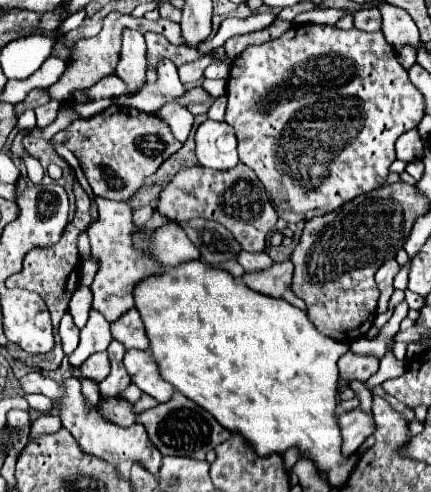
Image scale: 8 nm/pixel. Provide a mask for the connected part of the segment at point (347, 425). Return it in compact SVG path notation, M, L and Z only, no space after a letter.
M354 408L352 412L340 412L338 424L342 432L342 454L350 456L354 454L360 444L374 432L374 420L368 418L364 412Z

